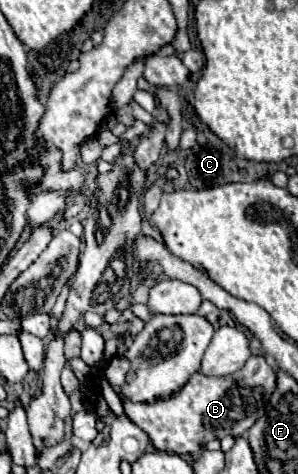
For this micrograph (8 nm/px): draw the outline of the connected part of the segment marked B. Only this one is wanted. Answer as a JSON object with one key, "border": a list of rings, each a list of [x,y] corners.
{"border":[[[250,356],[246,366],[238,370],[236,374],[222,376],[222,378],[204,378],[200,372],[196,372],[188,386],[176,394],[176,398],[166,398],[164,402],[154,402],[154,404],[130,404],[124,402],[126,414],[150,436],[150,442],[162,450],[162,452],[174,452],[174,454],[198,454],[200,448],[206,446],[206,442],[214,438],[224,438],[228,434],[242,436],[266,410],[266,404],[276,388],[276,374],[272,366],[266,362],[264,356]]]}

